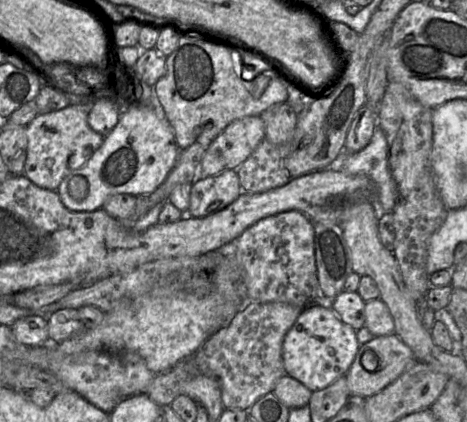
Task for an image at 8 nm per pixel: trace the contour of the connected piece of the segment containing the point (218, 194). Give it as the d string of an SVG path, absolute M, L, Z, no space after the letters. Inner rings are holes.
M226 170L214 176L193 182L190 205L185 215L202 218L220 211L234 202L242 193L236 170Z

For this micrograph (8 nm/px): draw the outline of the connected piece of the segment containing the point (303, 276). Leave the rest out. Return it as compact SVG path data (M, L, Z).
M291 210L263 218L233 243L249 302L283 302L304 309L323 301L315 262L313 222L302 212Z

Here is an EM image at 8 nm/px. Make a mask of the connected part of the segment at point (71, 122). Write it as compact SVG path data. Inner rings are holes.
M70 104L61 110L38 114L26 126L28 143L23 175L41 188L56 191L71 170L82 168L105 138L88 125L89 111L86 104Z

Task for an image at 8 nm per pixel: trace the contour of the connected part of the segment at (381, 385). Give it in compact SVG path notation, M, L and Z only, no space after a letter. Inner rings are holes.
M396 333L377 336L361 345L354 361L346 373L350 395L370 397L382 391L417 361L412 349L405 344Z

